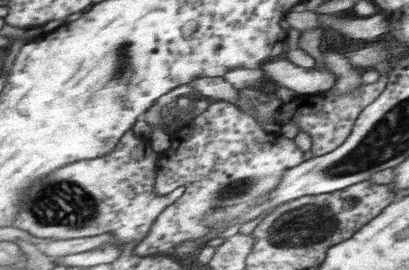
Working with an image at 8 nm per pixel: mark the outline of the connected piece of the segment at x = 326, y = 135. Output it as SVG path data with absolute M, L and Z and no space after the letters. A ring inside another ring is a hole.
M383 75L379 76L378 79L379 81L369 85L355 86L355 89L349 91L347 95L329 95L329 93L299 95L299 97L291 99L289 103L285 103L283 107L279 107L277 111L273 111L271 115L261 117L259 124L277 123L277 125L287 125L287 123L293 123L298 131L304 131L309 135L309 139L311 139L310 150L313 156L333 152L350 135L351 128L354 127L354 121L361 115L362 109L374 103L377 100L377 95L381 95L381 89L385 87L387 79ZM313 99L319 99L319 101L313 103ZM287 109L301 109L301 111L287 111ZM321 109L323 109L323 117L321 117Z

